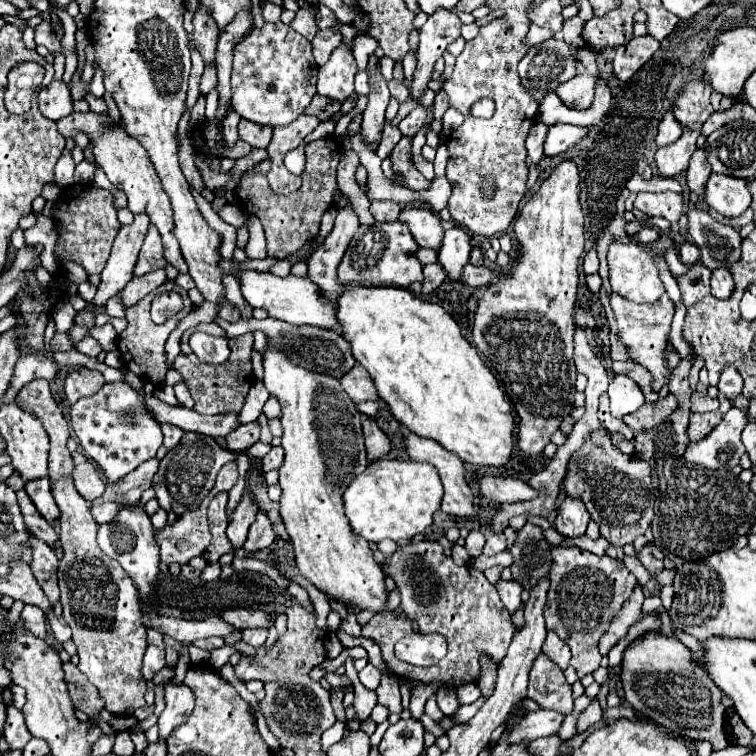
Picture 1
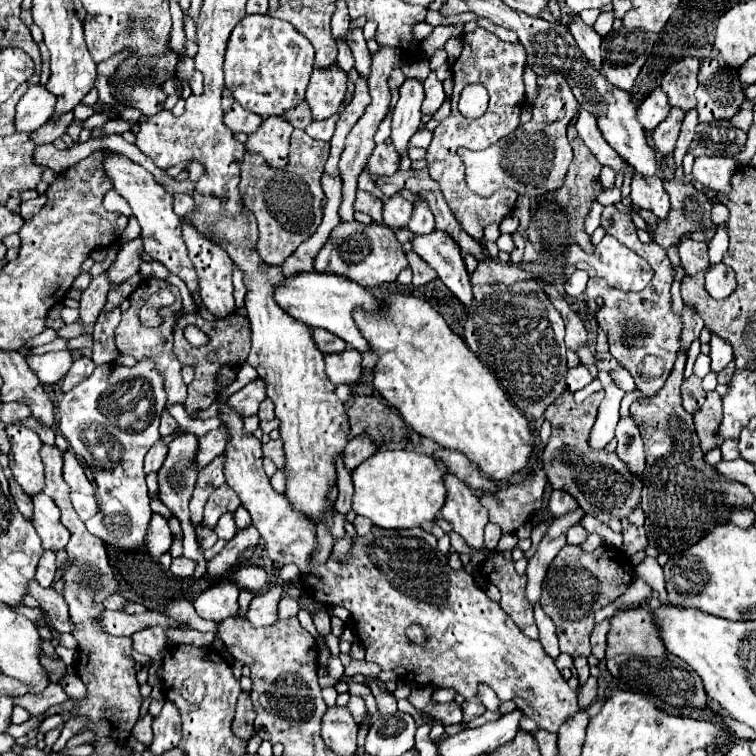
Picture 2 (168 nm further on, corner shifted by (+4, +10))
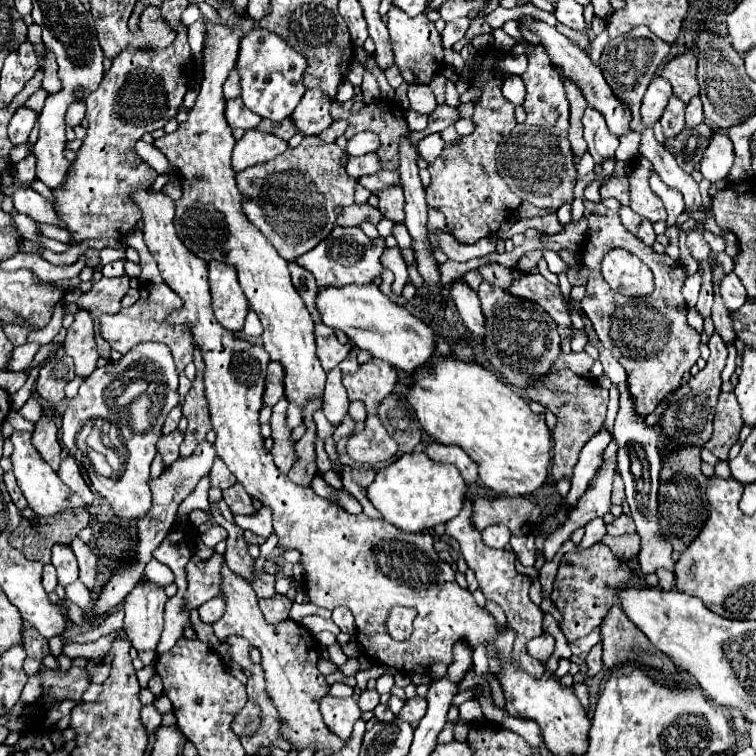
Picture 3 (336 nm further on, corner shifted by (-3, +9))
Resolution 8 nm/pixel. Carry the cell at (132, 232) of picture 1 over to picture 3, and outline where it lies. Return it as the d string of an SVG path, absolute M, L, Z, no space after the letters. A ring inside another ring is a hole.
M77 311L73 325L67 329L67 337L63 343L65 355L75 361L75 375L89 377L97 367L97 345L93 337L93 319L87 311Z

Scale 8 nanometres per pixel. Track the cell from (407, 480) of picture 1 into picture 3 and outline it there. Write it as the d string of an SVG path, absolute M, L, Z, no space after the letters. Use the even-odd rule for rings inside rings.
M407 453L391 465L379 469L367 493L385 521L399 525L399 529L407 533L421 533L423 529L447 523L459 515L465 503L467 485L455 465L435 463L425 453Z

